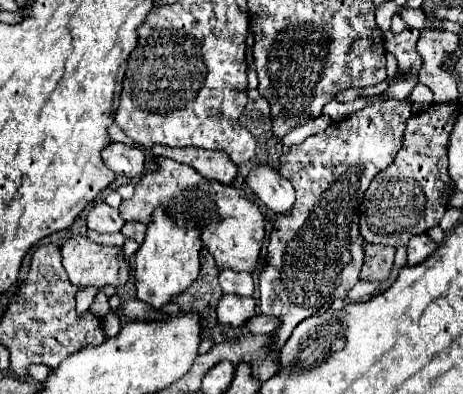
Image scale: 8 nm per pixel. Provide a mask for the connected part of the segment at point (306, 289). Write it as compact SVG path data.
M382 95L370 97L370 105L360 111L350 113L346 119L332 123L326 131L308 137L304 143L290 147L288 153L280 157L278 173L286 177L296 189L296 205L290 215L278 217L268 243L268 259L260 275L260 309L264 315L276 315L282 325L274 331L276 347L282 349L294 327L330 309L334 299L346 299L348 291L358 283L362 267L362 237L358 231L358 215L364 191L368 189L374 175L384 171L396 157L406 121L412 115L412 103L408 99L388 99Z

